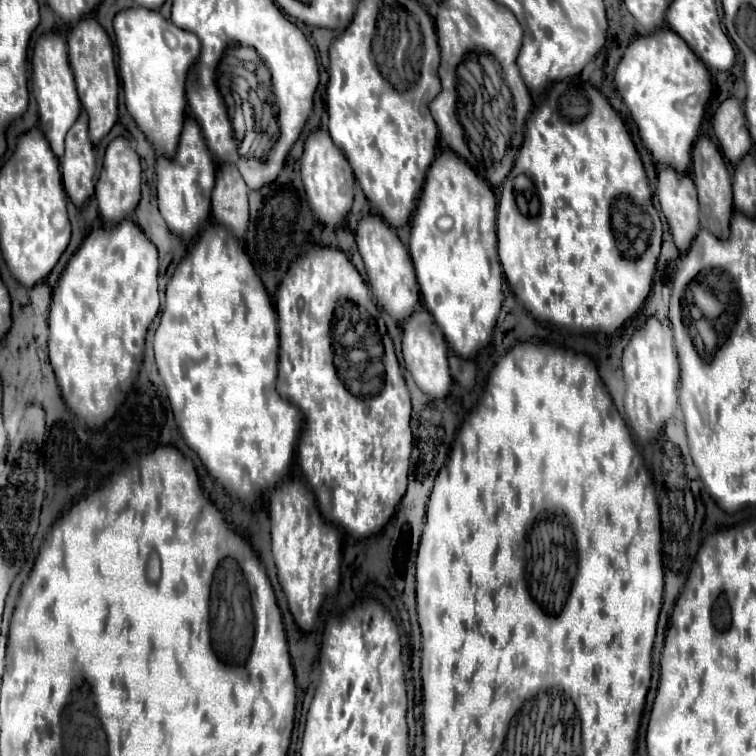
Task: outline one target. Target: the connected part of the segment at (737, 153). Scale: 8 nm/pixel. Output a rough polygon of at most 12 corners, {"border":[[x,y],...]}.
{"border":[[726,99],[712,125],[736,165],[752,147],[742,101]]}

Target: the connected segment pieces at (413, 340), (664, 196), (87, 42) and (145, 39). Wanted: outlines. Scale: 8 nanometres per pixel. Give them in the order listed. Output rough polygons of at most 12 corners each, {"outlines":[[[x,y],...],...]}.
{"outlines":[[[418,307],[402,333],[416,385],[444,399],[448,347],[432,315]],[[658,173],[656,193],[676,247],[700,225],[692,177]],[[94,17],[68,33],[78,97],[100,143],[118,119],[112,41]],[[120,11],[128,113],[172,157],[200,41],[158,11]]]}

